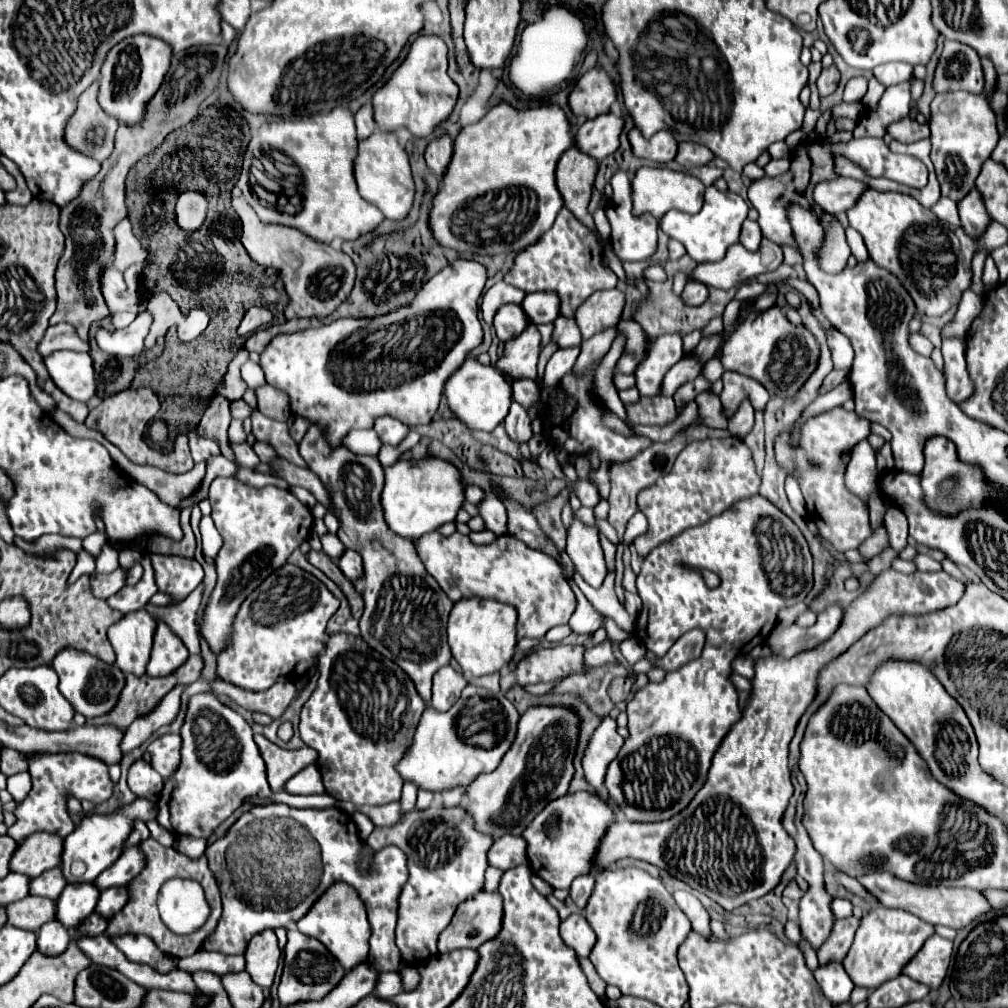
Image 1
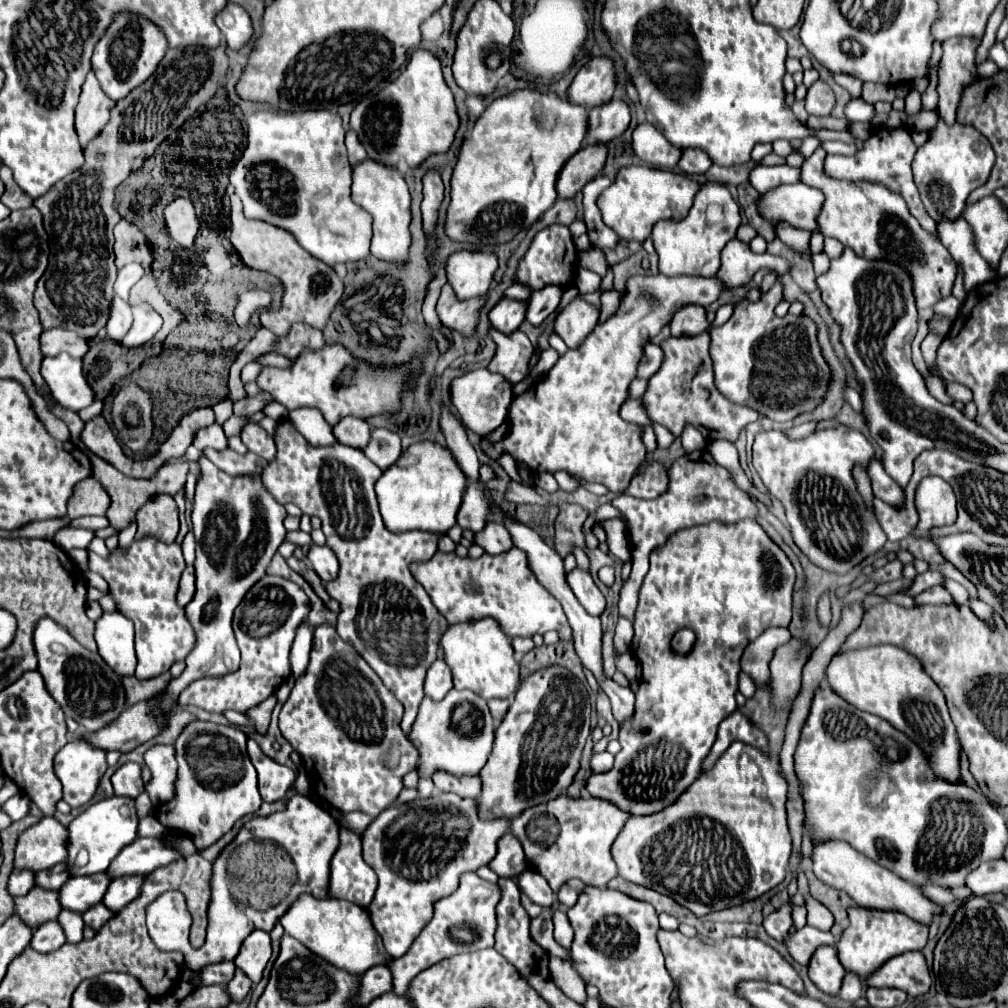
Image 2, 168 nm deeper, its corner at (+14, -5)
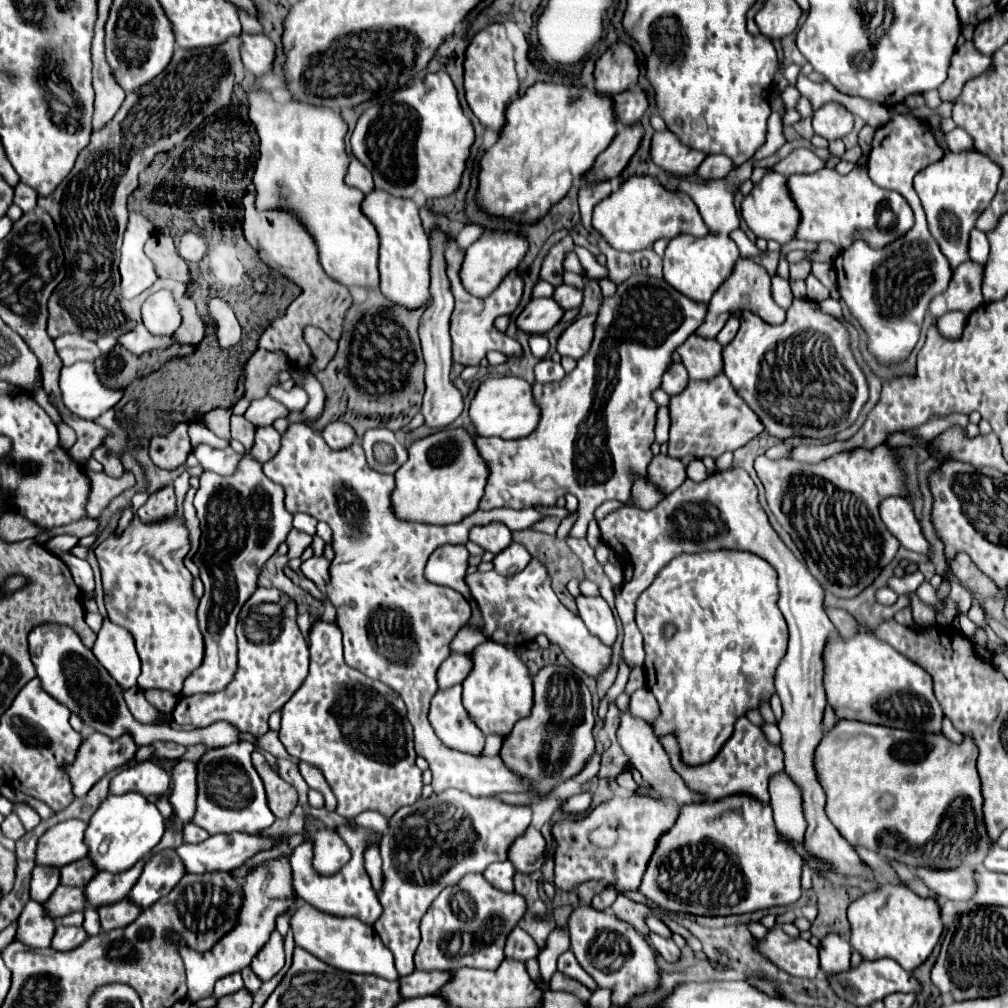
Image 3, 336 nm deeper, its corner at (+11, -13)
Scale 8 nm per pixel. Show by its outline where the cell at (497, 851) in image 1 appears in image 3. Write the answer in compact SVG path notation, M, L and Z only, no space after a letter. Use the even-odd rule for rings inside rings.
M533 826L527 828L523 836L519 836L509 848L509 860L515 864L515 872L533 874L543 866L545 838Z

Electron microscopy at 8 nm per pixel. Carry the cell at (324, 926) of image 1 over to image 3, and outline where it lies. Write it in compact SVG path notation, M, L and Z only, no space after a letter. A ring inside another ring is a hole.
M303 902L291 914L289 926L291 926L291 932L293 932L297 946L311 952L313 956L323 960L325 964L331 964L333 968L339 968L345 972L355 972L355 974L371 972L375 976L383 976L385 980L397 980L399 978L395 964L393 964L393 956L383 946L377 932L373 930L373 926L367 926L357 918L331 916L331 914L325 914L317 908L313 908L311 904Z

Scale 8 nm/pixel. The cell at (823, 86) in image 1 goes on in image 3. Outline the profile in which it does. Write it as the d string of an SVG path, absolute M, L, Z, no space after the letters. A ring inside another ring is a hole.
M835 102L823 104L823 108L819 108L819 112L813 114L815 134L827 140L843 138L845 134L851 132L851 128L853 128L853 116L841 104L835 104Z

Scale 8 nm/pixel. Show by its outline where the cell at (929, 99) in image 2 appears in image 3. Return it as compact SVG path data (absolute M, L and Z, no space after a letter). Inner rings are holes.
M969 40L959 46L951 56L947 80L937 88L941 100L955 100L963 84L983 74L991 62L991 57L978 53Z

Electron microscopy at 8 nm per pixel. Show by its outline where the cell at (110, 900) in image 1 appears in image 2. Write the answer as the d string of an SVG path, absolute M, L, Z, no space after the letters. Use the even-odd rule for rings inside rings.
M134 874L134 876L120 876L116 878L106 896L104 896L104 904L108 904L114 912L122 910L126 904L130 904L136 896L140 896L140 890L142 890L142 884L144 884L146 876L142 874Z

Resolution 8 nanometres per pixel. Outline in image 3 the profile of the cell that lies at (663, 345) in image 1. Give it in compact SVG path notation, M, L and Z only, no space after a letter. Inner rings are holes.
M721 372L715 380L689 380L685 390L673 394L669 400L671 434L669 434L669 456L713 456L719 458L725 452L733 452L745 446L751 438L763 432L763 424L757 414L737 396L731 382Z

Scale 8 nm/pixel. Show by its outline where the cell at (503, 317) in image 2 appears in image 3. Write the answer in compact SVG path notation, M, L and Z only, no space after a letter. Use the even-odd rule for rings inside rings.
M537 298L531 300L513 322L527 334L545 334L559 322L561 316L563 310L555 304L553 298Z

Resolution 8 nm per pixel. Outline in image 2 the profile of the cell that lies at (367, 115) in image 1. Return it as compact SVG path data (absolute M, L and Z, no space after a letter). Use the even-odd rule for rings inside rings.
M348 130L348 134L346 134L346 148L348 148L348 160L350 160L352 168L366 158L366 152L364 152L362 144L352 130Z

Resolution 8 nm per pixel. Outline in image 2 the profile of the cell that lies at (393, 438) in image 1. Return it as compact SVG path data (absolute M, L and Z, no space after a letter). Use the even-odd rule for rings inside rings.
M346 416L336 426L332 426L332 434L340 444L352 448L364 448L370 440L370 426L362 418Z

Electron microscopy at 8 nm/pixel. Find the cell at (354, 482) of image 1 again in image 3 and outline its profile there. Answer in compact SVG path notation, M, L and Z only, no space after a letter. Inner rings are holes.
M289 422L287 432L283 434L281 448L277 454L263 464L263 472L275 484L281 484L285 490L285 508L295 512L305 512L317 520L323 520L333 530L333 550L335 558L331 562L331 580L327 584L327 596L331 604L337 610L337 626L343 632L343 646L345 646L345 662L363 672L365 676L379 680L393 688L403 702L407 704L407 718L413 726L413 738L415 738L415 752L417 756L423 756L429 762L429 768L433 772L433 792L443 792L447 788L457 788L463 792L469 792L471 796L493 796L497 792L527 792L531 786L523 780L519 780L513 772L505 768L499 756L471 756L457 750L451 750L441 744L441 740L435 736L427 712L429 702L437 692L437 680L435 672L441 666L441 662L449 656L449 644L459 632L463 624L471 618L471 606L469 602L453 588L439 586L429 582L423 576L425 564L429 556L443 544L465 544L469 528L475 524L489 524L489 522L503 522L509 530L525 530L531 528L533 522L541 520L543 514L535 512L533 508L525 510L509 510L509 508L495 508L489 512L477 510L471 516L463 518L459 524L451 526L427 526L427 524L407 524L399 522L389 504L389 494L395 488L395 478L391 474L381 474L369 468L365 460L365 452L361 444L353 444L345 450L331 450L327 448L323 436L307 428L305 424Z

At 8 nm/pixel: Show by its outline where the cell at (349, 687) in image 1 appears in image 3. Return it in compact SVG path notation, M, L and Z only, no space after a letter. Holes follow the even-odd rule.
M317 620L309 634L309 650L309 676L295 692L295 696L291 696L291 700L283 706L279 740L291 756L321 768L327 784L337 798L337 814L353 820L365 810L375 810L391 818L399 808L413 804L419 798L423 786L421 770L415 764L413 732L405 716L405 704L389 686L371 680L345 664L341 632L337 624Z

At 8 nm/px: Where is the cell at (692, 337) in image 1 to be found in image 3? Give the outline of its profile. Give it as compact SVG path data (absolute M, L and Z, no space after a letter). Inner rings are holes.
M695 334L677 348L691 380L709 380L717 376L723 370L721 350L723 346L717 340L703 340Z

